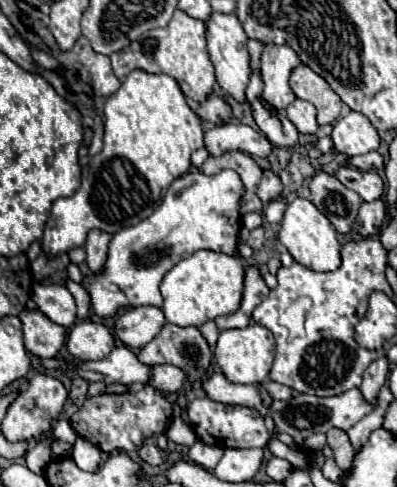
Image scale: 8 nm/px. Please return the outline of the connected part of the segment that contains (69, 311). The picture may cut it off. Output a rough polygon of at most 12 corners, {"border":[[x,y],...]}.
{"border":[[36,284],[32,300],[56,324],[70,328],[76,304],[62,284]]}

